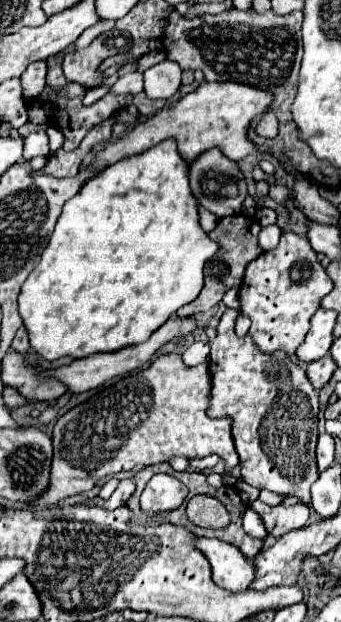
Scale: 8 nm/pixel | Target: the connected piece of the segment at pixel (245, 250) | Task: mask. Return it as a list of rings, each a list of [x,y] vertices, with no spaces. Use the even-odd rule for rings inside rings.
[[[238,214],[238,216],[228,216],[228,218],[222,218],[222,220],[218,222],[218,226],[216,226],[208,236],[210,236],[210,240],[214,240],[220,248],[218,248],[218,252],[208,260],[208,264],[206,264],[206,268],[204,268],[204,288],[202,288],[200,296],[198,296],[194,302],[190,302],[190,304],[186,304],[184,308],[180,308],[180,310],[176,312],[176,316],[186,318],[186,316],[194,316],[194,314],[198,314],[198,312],[210,310],[212,306],[216,306],[216,304],[222,300],[222,296],[224,296],[230,288],[242,284],[246,266],[248,266],[258,254],[262,254],[262,250],[260,250],[260,246],[258,246],[258,232],[260,232],[258,220],[248,218],[248,216],[242,216],[242,214]]]

